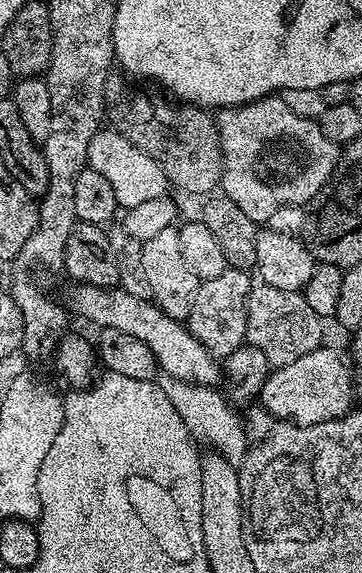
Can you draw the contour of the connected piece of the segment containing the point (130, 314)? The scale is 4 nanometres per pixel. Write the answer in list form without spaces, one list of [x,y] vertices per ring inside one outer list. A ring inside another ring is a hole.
[[[82,284],[70,285],[69,295],[63,298],[70,315],[78,314],[100,329],[118,329],[122,334],[135,336],[154,353],[158,367],[166,375],[195,385],[216,387],[222,381],[223,370],[218,359],[210,356],[207,348],[191,336],[184,321],[167,316],[148,298],[131,296],[131,292],[120,288],[97,287]]]

